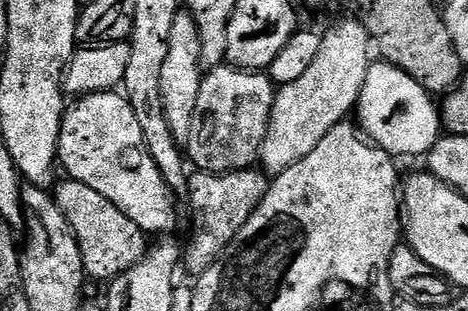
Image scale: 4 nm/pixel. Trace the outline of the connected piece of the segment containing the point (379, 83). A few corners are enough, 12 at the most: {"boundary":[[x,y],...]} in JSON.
{"boundary":[[374,62],[355,119],[394,157],[428,156],[443,128],[411,76]]}

